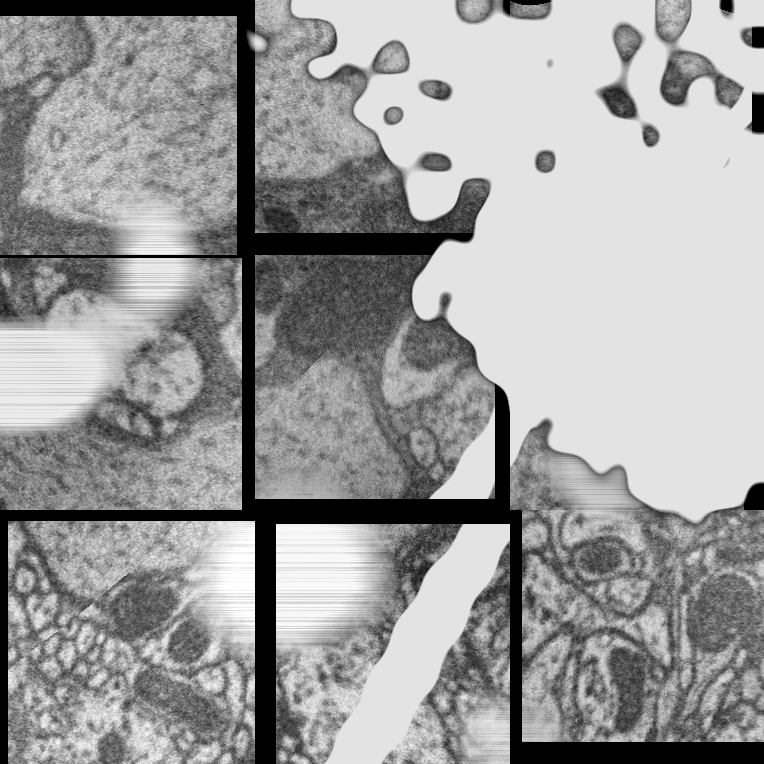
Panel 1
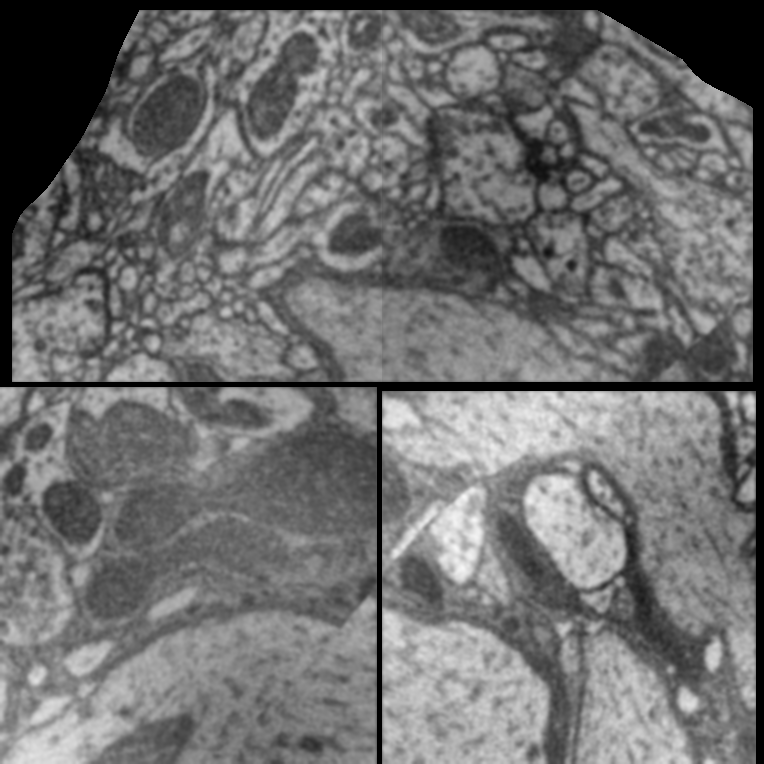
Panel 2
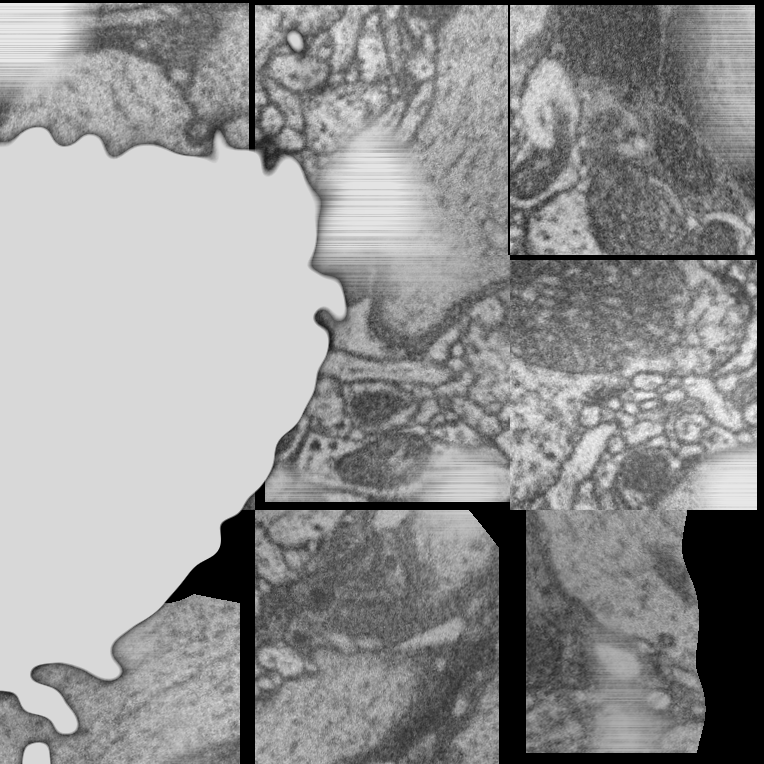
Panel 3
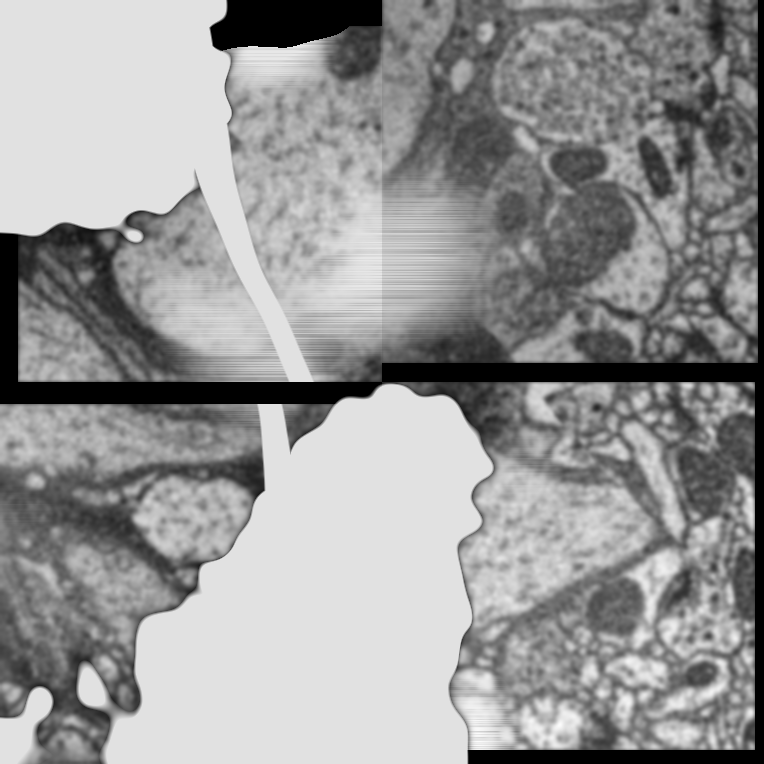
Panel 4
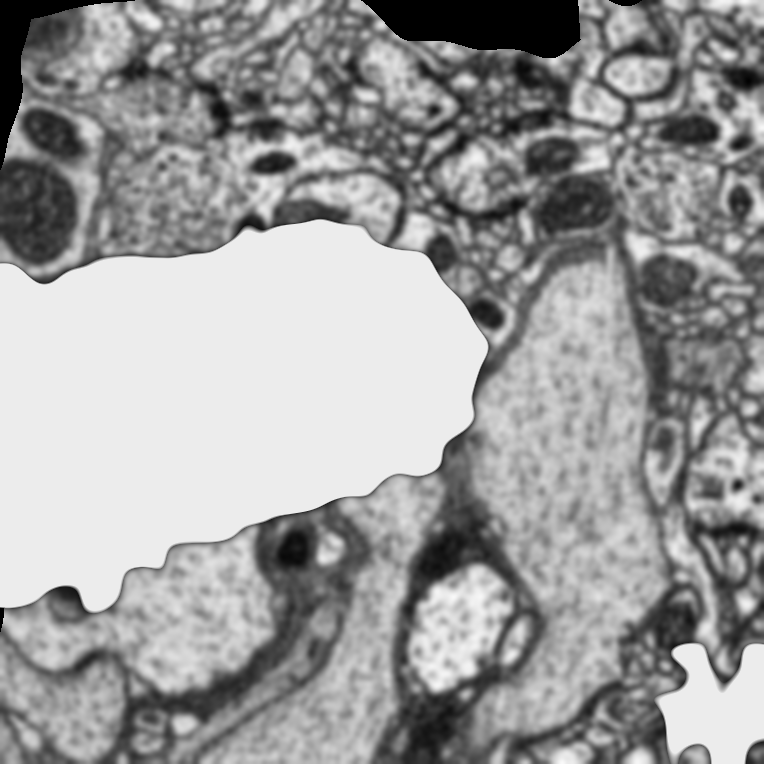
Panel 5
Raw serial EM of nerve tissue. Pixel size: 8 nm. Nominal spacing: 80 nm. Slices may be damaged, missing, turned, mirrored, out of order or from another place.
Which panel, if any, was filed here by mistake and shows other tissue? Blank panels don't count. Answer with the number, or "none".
none

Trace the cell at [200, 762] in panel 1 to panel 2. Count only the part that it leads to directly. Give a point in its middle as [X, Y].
[583, 202]

